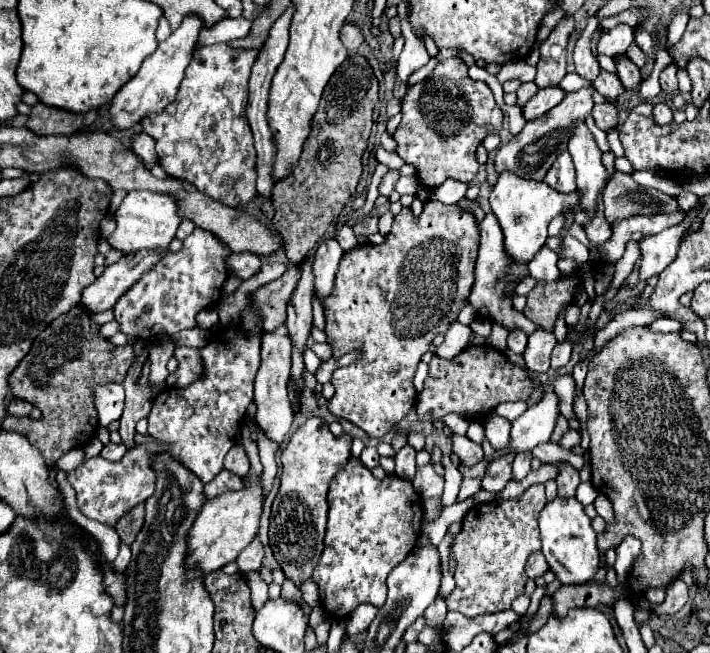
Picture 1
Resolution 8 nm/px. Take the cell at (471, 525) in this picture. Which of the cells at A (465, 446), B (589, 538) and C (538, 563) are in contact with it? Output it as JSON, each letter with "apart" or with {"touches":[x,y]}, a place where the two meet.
{"A":"apart","B":{"touches":[538,527]},"C":{"touches":[526,561]}}

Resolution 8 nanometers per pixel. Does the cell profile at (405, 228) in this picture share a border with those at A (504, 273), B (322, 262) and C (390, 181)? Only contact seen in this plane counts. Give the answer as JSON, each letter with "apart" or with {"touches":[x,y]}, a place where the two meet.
{"A":{"touches":[474,263]},"B":{"touches":[334,279]},"C":"apart"}

